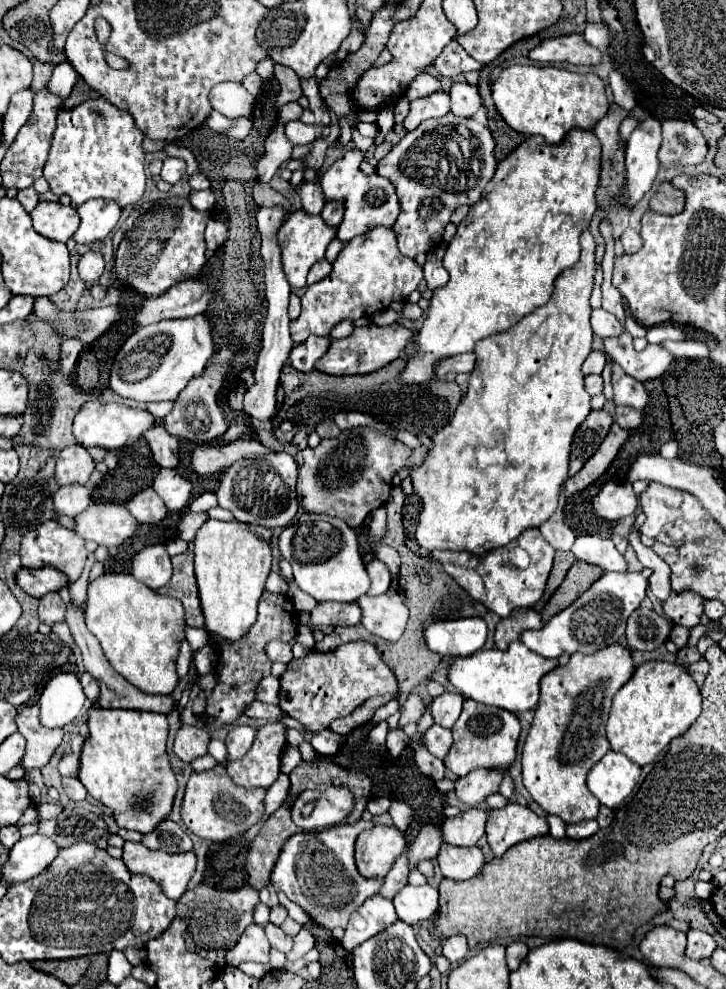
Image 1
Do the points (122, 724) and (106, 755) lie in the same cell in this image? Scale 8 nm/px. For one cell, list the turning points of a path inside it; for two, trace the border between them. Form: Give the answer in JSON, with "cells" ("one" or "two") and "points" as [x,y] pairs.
{"cells":"one","points":[[105,740]]}

